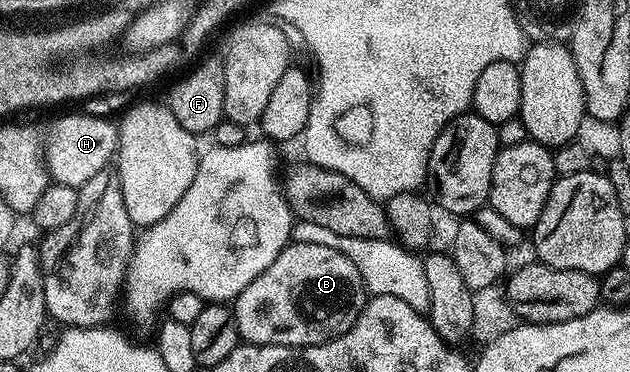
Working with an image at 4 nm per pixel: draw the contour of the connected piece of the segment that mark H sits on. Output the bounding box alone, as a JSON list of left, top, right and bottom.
[45,116,119,188]

